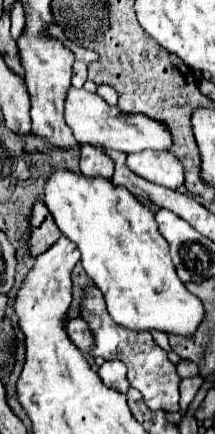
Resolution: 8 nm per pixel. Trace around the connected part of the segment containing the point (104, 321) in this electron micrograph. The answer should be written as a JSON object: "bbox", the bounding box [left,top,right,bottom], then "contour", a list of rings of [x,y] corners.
{"bbox":[80,288,180,412],"contour":[[[90,288],[86,290],[86,298],[82,300],[80,308],[82,318],[88,322],[92,334],[94,334],[94,346],[90,354],[94,358],[104,360],[122,360],[128,368],[128,382],[132,388],[140,390],[144,396],[144,402],[150,410],[164,410],[164,412],[178,412],[178,384],[180,376],[176,374],[176,366],[166,358],[166,350],[162,350],[150,336],[150,332],[138,332],[132,334],[132,330],[124,330],[124,326],[116,326],[112,318],[108,318],[108,310],[104,306],[104,296],[100,290]]]}

